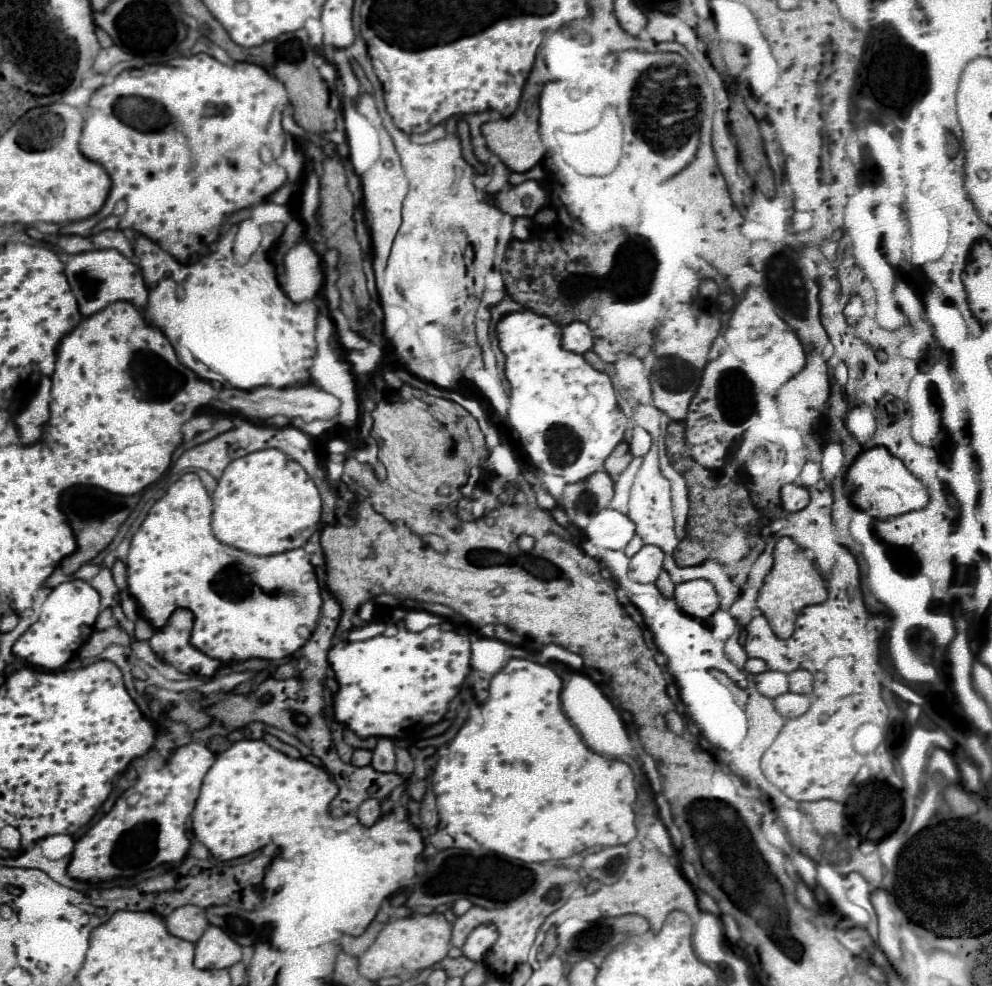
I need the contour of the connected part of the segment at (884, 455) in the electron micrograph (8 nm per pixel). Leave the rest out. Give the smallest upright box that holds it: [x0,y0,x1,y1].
[844,447,928,521]

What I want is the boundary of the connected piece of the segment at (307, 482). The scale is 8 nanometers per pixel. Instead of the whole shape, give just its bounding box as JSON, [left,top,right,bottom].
[212,449,322,555]

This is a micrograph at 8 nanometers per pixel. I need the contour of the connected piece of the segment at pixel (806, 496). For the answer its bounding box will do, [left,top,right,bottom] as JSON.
[782,485,810,511]

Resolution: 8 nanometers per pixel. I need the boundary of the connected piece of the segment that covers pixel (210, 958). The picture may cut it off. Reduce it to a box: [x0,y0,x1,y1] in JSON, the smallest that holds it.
[194,925,242,969]

